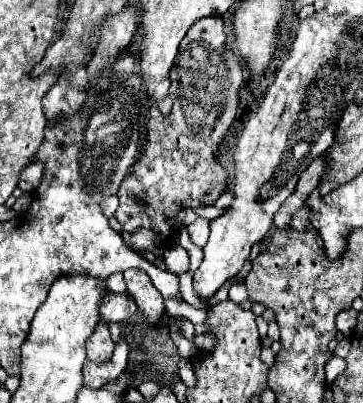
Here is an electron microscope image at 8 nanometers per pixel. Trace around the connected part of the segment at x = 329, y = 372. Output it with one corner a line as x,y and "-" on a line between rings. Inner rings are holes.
332,357
332,359
326,363
326,367
324,367
328,383
332,383
332,379
336,379
336,377
344,371
344,367
346,367
346,361
344,361
344,359
340,359
340,357

